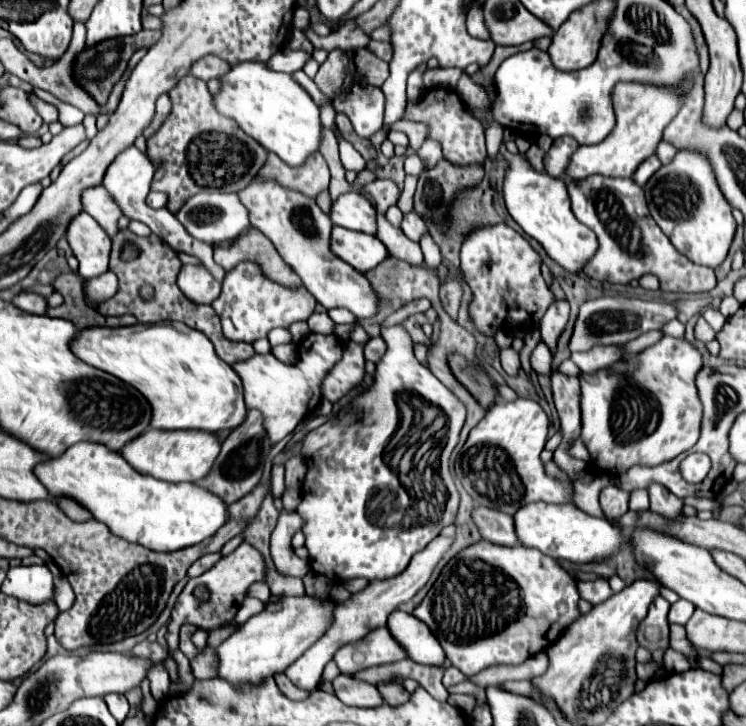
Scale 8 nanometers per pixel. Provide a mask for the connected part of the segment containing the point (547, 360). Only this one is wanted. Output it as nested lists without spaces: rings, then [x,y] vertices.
[[[540,341],[540,343],[536,345],[536,349],[532,351],[530,363],[532,363],[532,369],[534,369],[536,373],[548,373],[550,363],[552,363],[552,353],[548,351],[548,345],[544,345],[544,343]]]

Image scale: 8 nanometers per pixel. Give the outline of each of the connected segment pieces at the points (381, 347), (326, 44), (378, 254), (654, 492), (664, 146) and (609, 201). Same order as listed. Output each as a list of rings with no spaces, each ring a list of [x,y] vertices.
[[[382,337],[370,339],[370,341],[366,343],[366,347],[364,347],[364,357],[370,359],[370,361],[374,361],[374,363],[376,363],[384,353],[386,353],[386,343],[384,343]]]
[[[348,21],[342,29],[336,29],[326,37],[318,37],[312,31],[306,31],[306,37],[312,41],[316,49],[324,49],[324,51],[334,51],[334,49],[348,51],[352,47],[364,47],[370,41],[368,35],[356,29],[354,21]]]
[[[344,227],[332,229],[332,251],[362,273],[374,269],[390,255],[386,245],[378,237],[348,231]]]
[[[652,481],[648,487],[648,495],[650,495],[650,511],[676,519],[680,517],[680,509],[682,509],[682,499],[678,499],[676,495],[672,495],[664,485]]]
[[[662,141],[660,145],[658,145],[658,149],[656,149],[656,155],[662,159],[662,163],[666,165],[666,163],[670,163],[672,161],[672,157],[676,155],[676,151],[678,149],[674,149],[670,143],[666,143],[666,141]]]
[[[572,137],[554,139],[550,151],[544,157],[544,167],[548,175],[558,177],[566,183],[572,201],[572,213],[598,237],[600,243],[598,251],[594,253],[592,259],[588,259],[582,271],[598,281],[624,283],[624,285],[634,279],[640,279],[646,273],[652,273],[660,279],[662,291],[676,291],[676,293],[702,293],[714,289],[716,285],[714,269],[696,265],[674,249],[670,239],[660,231],[656,221],[648,215],[648,207],[642,199],[644,191],[632,177],[590,175],[580,181],[572,181],[572,177],[568,177],[566,169],[576,149],[578,143]]]

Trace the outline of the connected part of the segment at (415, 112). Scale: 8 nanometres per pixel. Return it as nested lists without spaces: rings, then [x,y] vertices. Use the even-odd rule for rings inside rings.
[[[440,89],[440,93],[426,93],[426,97],[420,99],[418,103],[408,103],[404,119],[428,123],[428,127],[430,127],[428,137],[440,141],[442,151],[444,151],[444,157],[450,163],[462,163],[462,165],[484,163],[484,159],[486,159],[484,129],[482,129],[480,121],[476,121],[466,111],[466,107],[462,107],[462,101],[458,99],[458,95],[454,91]]]

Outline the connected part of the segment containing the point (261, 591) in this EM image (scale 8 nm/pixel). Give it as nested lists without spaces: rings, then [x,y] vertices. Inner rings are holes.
[[[260,579],[260,581],[252,583],[252,587],[248,589],[248,597],[256,597],[256,599],[260,599],[260,601],[268,603],[268,599],[270,599],[270,589],[268,589],[268,583],[266,583],[264,579]]]

